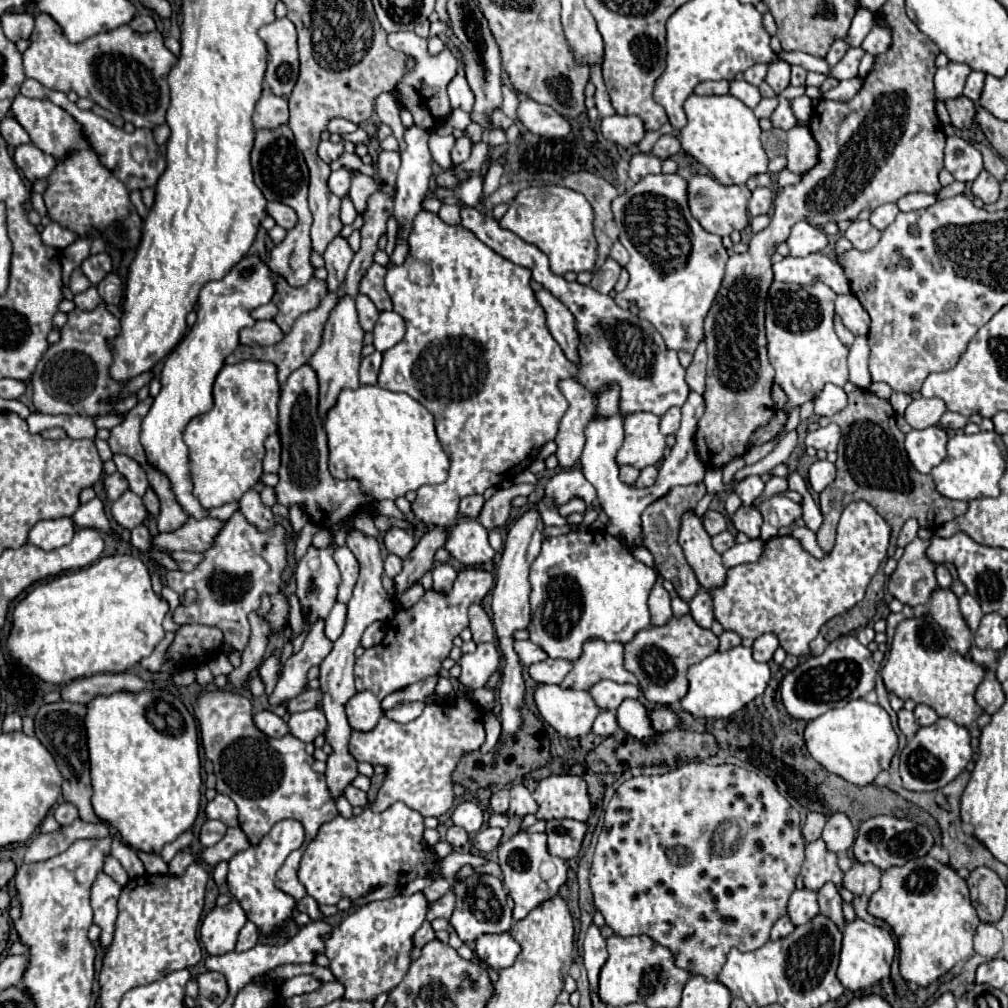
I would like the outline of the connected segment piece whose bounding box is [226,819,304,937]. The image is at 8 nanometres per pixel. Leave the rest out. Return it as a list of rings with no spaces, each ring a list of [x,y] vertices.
[[[294,819],[278,821],[270,829],[270,833],[262,839],[260,845],[238,853],[228,863],[230,871],[228,871],[226,883],[228,883],[232,897],[238,899],[238,903],[246,911],[246,917],[254,925],[258,925],[258,929],[268,937],[274,937],[278,933],[278,927],[284,927],[288,923],[288,919],[292,917],[292,911],[296,907],[296,901],[290,895],[286,895],[284,891],[280,891],[274,885],[274,879],[276,879],[276,871],[282,867],[286,857],[294,849],[298,849],[302,843],[304,843],[304,829],[298,821],[294,821]]]

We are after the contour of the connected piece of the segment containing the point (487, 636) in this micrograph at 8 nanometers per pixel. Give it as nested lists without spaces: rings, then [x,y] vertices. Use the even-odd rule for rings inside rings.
[[[470,605],[468,609],[470,615],[470,631],[474,635],[476,643],[482,641],[494,641],[494,627],[488,617],[488,613],[482,609],[482,605]]]

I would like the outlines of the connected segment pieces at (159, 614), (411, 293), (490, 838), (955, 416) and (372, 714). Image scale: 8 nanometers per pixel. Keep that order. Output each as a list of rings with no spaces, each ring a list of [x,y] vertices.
[[[110,555],[84,569],[70,571],[36,585],[14,607],[8,649],[32,673],[56,685],[94,673],[122,673],[148,657],[156,643],[164,639],[162,621],[166,613],[168,603],[152,591],[150,573],[142,559],[136,555]]]
[[[420,211],[414,217],[414,223],[412,223],[412,255],[408,253],[406,261],[400,267],[392,267],[390,265],[388,273],[386,273],[386,291],[388,291],[390,299],[392,299],[394,311],[406,321],[406,335],[404,335],[404,339],[398,345],[394,345],[392,349],[384,351],[384,361],[382,361],[382,367],[380,367],[380,373],[378,373],[378,385],[382,389],[408,393],[410,397],[420,401],[436,419],[438,439],[442,443],[442,449],[450,457],[450,475],[448,475],[448,481],[444,481],[440,485],[422,485],[416,491],[418,495],[416,495],[416,499],[412,503],[412,513],[416,515],[416,519],[420,519],[426,525],[436,525],[436,527],[446,529],[446,537],[448,539],[446,539],[444,547],[464,567],[480,567],[480,565],[490,563],[492,557],[494,557],[494,549],[488,543],[488,531],[478,523],[478,519],[464,517],[460,513],[460,507],[458,507],[460,499],[470,495],[470,493],[484,493],[488,487],[496,487],[502,481],[510,481],[522,469],[530,467],[532,459],[538,457],[540,447],[556,437],[560,419],[562,419],[562,415],[568,409],[568,401],[562,395],[562,391],[558,389],[558,383],[562,379],[576,377],[576,373],[578,373],[578,367],[570,359],[566,359],[564,351],[560,349],[560,345],[550,335],[550,331],[546,327],[546,317],[542,313],[542,307],[534,299],[534,291],[530,287],[530,279],[532,277],[530,277],[528,269],[524,269],[520,265],[514,265],[512,261],[500,257],[496,251],[492,251],[488,245],[484,245],[480,239],[476,239],[476,235],[462,235],[462,225],[448,225],[436,213],[428,213],[428,211]]]
[[[484,827],[484,829],[476,835],[476,839],[474,839],[474,847],[480,849],[482,853],[490,853],[490,851],[494,851],[494,849],[498,847],[500,839],[502,839],[502,829]]]
[[[946,411],[944,415],[942,415],[942,419],[940,419],[940,427],[942,429],[964,429],[966,427],[966,423],[968,423],[970,419],[968,417],[964,417],[964,415],[960,415],[960,413],[952,413],[952,411]]]
[[[360,691],[346,703],[346,715],[352,729],[370,731],[382,717],[382,707],[370,691]]]

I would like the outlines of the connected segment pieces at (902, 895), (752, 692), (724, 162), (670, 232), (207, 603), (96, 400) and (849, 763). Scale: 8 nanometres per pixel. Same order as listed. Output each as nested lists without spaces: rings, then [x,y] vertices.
[[[930,855],[908,861],[904,867],[886,869],[882,873],[880,889],[870,897],[868,913],[884,919],[892,927],[900,947],[900,975],[920,987],[928,987],[938,977],[948,973],[958,961],[964,961],[972,955],[972,937],[980,923],[976,909],[972,907],[966,881],[952,867],[942,865]]]
[[[738,645],[726,653],[716,651],[704,661],[692,665],[688,671],[688,681],[690,681],[690,689],[682,699],[684,711],[692,713],[694,717],[722,719],[740,711],[754,697],[764,693],[770,681],[770,669],[767,663],[758,663],[752,659],[752,649]]]
[[[690,95],[684,103],[688,123],[678,137],[682,151],[704,165],[722,185],[742,185],[748,177],[768,171],[768,157],[760,143],[760,125],[750,107],[732,95],[700,97]]]
[[[660,173],[660,175],[644,177],[640,183],[636,183],[632,189],[624,191],[618,199],[612,201],[612,211],[614,211],[614,221],[616,221],[616,225],[618,225],[618,231],[620,231],[618,241],[620,241],[620,243],[626,247],[626,251],[630,253],[630,261],[628,261],[628,265],[626,265],[626,271],[630,273],[630,281],[628,281],[626,289],[614,297],[616,303],[618,303],[622,309],[630,309],[634,315],[638,315],[638,317],[650,321],[650,323],[658,329],[658,333],[662,333],[662,337],[664,337],[668,349],[674,349],[674,351],[684,349],[684,351],[688,351],[688,353],[694,353],[698,341],[702,341],[702,337],[704,337],[704,329],[702,329],[704,317],[706,317],[706,313],[708,313],[708,309],[710,309],[710,305],[712,305],[712,301],[714,301],[714,297],[716,297],[716,293],[718,293],[718,289],[720,289],[720,283],[722,283],[722,277],[724,277],[724,267],[726,267],[726,261],[728,261],[728,253],[726,253],[726,249],[724,249],[724,245],[722,245],[722,239],[720,239],[718,235],[706,233],[706,231],[698,225],[698,221],[694,221],[694,217],[690,217],[690,209],[688,209],[688,205],[686,205],[686,179],[680,177],[680,175],[662,175],[662,173]]]
[[[236,511],[222,527],[222,533],[218,533],[214,549],[208,549],[204,553],[204,561],[202,565],[198,565],[198,569],[190,573],[168,571],[164,577],[166,585],[172,587],[180,595],[180,599],[186,589],[198,591],[198,601],[194,601],[194,605],[178,605],[178,609],[174,611],[174,621],[178,625],[200,623],[208,627],[218,627],[224,633],[224,641],[234,647],[230,663],[235,668],[241,664],[240,653],[250,637],[248,613],[258,609],[262,593],[270,593],[270,597],[274,597],[274,613],[270,613],[270,625],[274,625],[274,631],[286,625],[288,603],[286,597],[278,591],[280,577],[286,567],[284,537],[286,531],[282,525],[276,525],[270,533],[262,533],[254,529],[254,525],[250,525],[240,511]]]
[[[102,303],[94,311],[74,309],[68,313],[68,323],[60,333],[60,343],[50,345],[32,375],[36,411],[48,415],[108,415],[112,405],[104,405],[100,399],[118,395],[122,389],[122,383],[112,381],[108,375],[112,361],[108,339],[120,333],[120,321]]]
[[[864,699],[848,701],[844,707],[812,719],[804,729],[804,741],[808,753],[822,767],[860,787],[872,783],[880,771],[888,769],[898,749],[898,737],[886,709]]]

